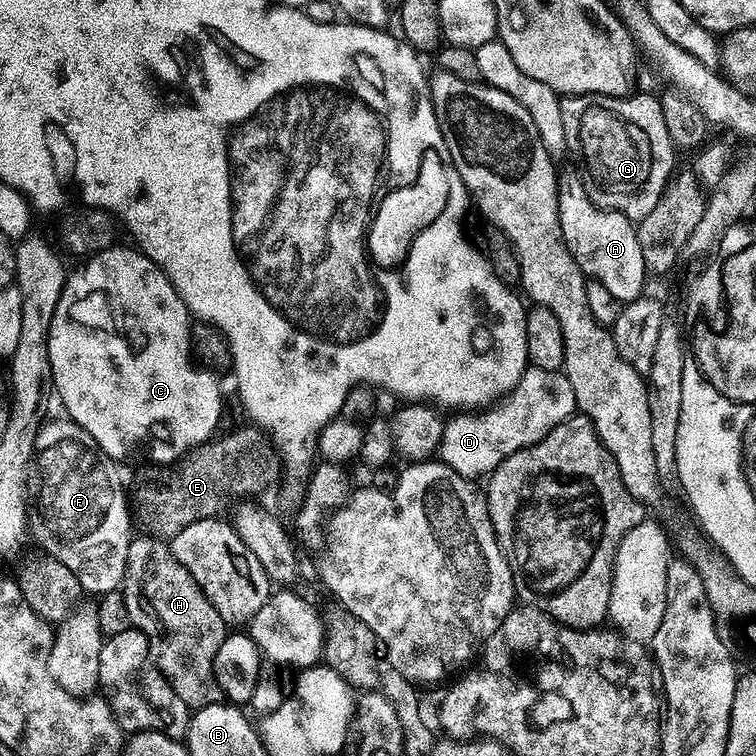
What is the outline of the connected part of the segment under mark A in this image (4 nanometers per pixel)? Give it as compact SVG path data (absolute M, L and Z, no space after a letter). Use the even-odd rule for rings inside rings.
M568 172L559 177L556 196L558 198L558 218L562 226L562 238L566 242L566 250L578 262L578 266L584 271L588 280L597 280L614 294L622 302L637 300L638 297L645 295L644 276L646 269L644 259L642 258L642 246L638 246L638 234L636 233L636 224L620 212L608 212L604 208L599 208L596 203L588 196L588 188L585 181L579 175Z

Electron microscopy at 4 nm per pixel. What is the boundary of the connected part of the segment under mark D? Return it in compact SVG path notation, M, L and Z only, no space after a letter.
M529 365L525 368L522 378L519 379L511 391L488 404L482 409L462 410L455 413L445 421L443 436L437 447L439 461L450 466L456 473L474 480L476 476L485 477L499 466L510 454L517 453L520 449L536 445L554 428L566 418L575 415L577 411L574 388L563 371L548 372L541 367Z

